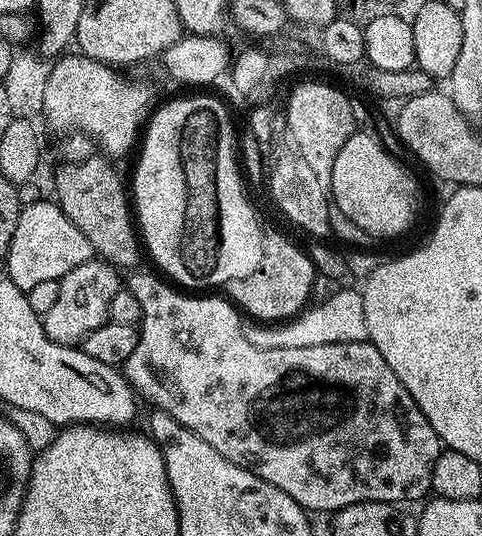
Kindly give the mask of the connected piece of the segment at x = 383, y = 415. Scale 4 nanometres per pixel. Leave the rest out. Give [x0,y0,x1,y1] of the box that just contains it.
[123,271,443,515]

